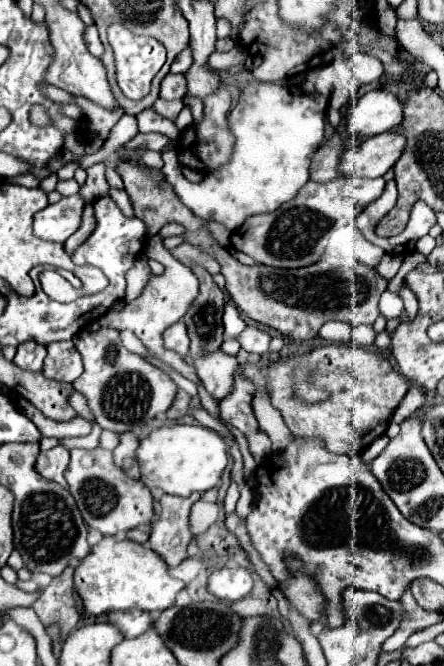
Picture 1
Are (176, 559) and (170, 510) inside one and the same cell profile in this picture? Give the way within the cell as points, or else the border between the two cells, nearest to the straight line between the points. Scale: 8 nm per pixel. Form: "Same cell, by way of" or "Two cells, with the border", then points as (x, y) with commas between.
Same cell, by way of (170, 535)

